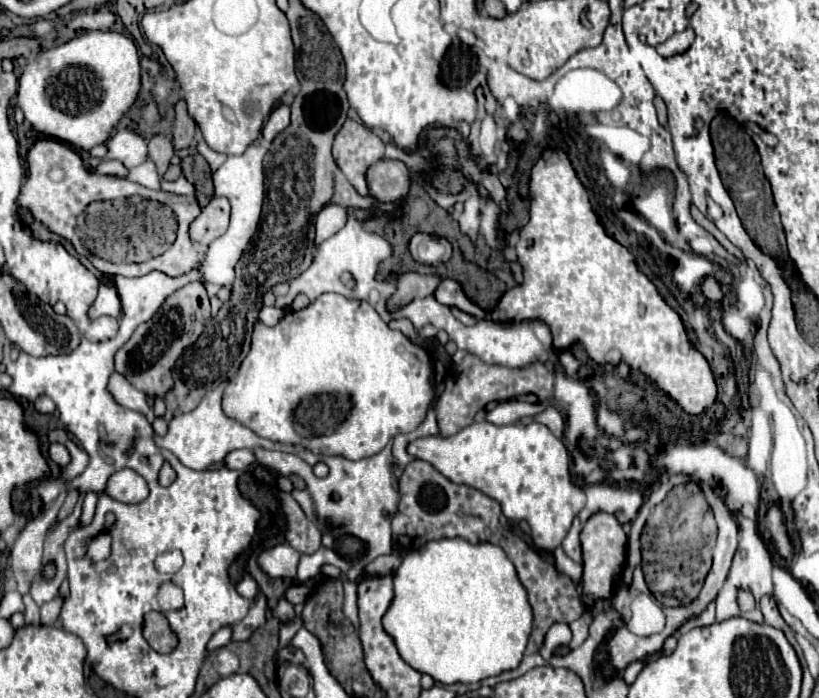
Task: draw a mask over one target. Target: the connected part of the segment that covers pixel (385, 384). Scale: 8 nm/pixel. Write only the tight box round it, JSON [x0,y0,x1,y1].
[222,293,434,459]

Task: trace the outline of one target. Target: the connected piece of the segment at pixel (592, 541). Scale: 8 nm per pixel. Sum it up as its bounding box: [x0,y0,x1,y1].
[582,513,626,609]

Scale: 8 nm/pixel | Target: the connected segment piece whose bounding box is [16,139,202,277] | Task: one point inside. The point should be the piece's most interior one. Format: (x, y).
(98, 214)

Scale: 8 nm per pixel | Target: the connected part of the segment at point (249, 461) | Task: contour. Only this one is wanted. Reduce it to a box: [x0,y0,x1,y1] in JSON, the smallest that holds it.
[226,449,256,469]

